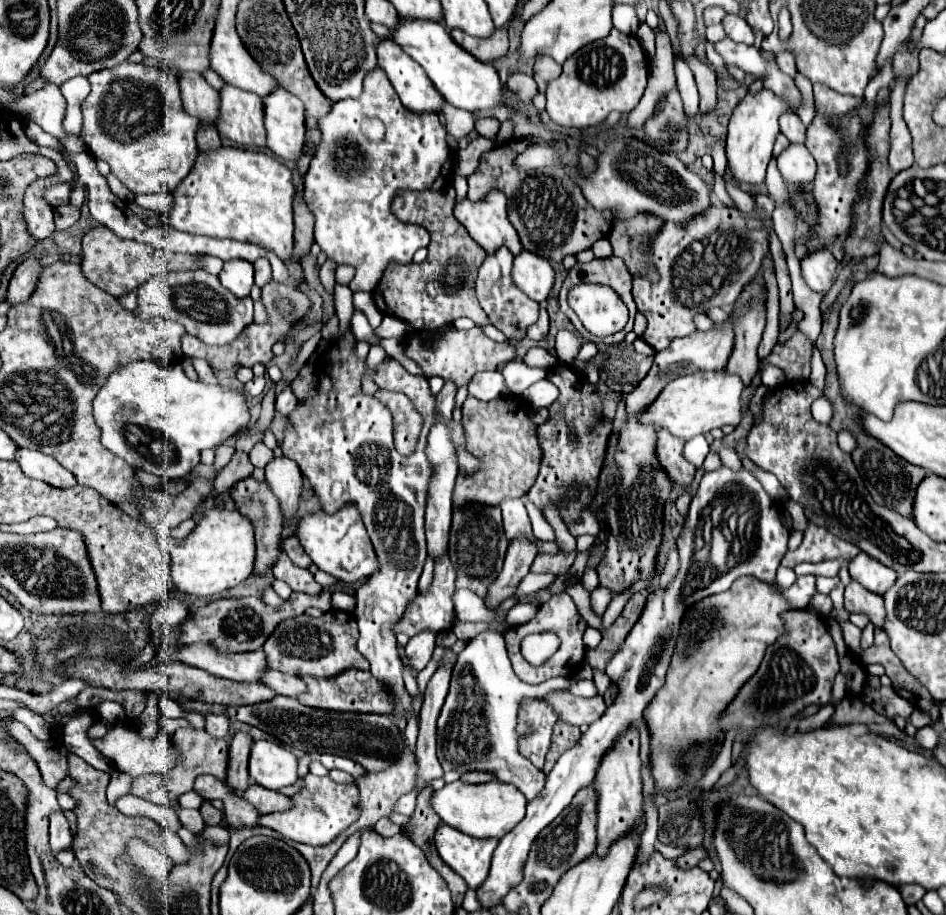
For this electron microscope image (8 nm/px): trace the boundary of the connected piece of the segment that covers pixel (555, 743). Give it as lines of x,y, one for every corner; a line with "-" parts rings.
558,722
558,724
554,726
552,746
550,746
550,752
548,752
548,756
546,756
544,772
548,774
548,772
554,768
556,760
560,758
560,754
564,754
566,750
574,748
574,746
580,742
580,738
582,738
580,728
576,728
576,726
562,726
562,722

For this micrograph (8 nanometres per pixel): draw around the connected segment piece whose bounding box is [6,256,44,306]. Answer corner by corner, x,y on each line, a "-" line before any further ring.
30,256
28,260
24,260
12,274
10,278
10,284
8,284
8,294
6,294
6,300
14,306
26,302
36,286
38,286
38,278
42,274
44,266
40,264
40,258
34,260
34,256

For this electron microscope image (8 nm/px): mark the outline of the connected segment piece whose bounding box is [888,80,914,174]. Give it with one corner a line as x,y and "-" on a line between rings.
902,80
898,82
894,88
892,88
892,98
890,98
890,104
892,104
892,112
890,112
890,118
892,118
892,130
890,130
890,138
892,138
892,148
890,148
890,168
898,174
906,168
910,168
914,164
914,156
912,156
912,138
910,138
910,132
902,120
902,96
904,96
904,86
906,86
908,80

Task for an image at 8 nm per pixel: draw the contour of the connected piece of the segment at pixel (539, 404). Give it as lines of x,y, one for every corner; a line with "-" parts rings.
540,380
526,389
521,396
535,408
547,408
558,398
558,388
552,382

